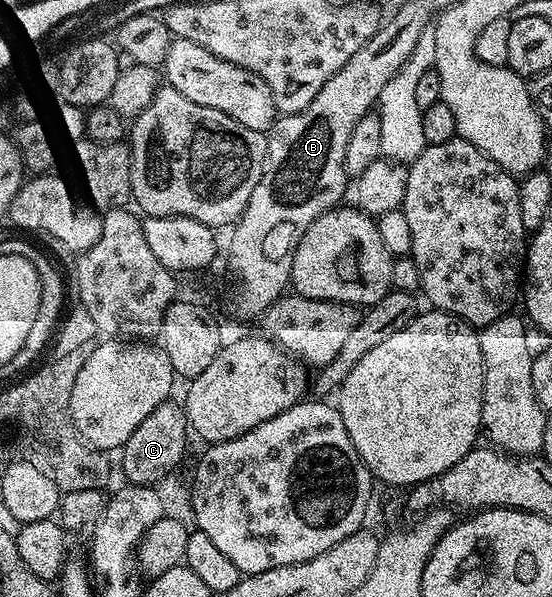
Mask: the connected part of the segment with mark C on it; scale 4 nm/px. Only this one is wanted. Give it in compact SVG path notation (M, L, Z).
M168 399L162 405L149 413L133 431L123 447L123 473L128 482L133 485L158 486L162 477L167 477L183 461L183 452L187 449L189 426L187 415L182 404Z

